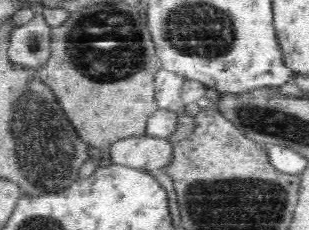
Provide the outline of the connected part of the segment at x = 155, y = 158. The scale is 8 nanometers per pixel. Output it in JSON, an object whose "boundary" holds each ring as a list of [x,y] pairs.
{"boundary":[[[146,134],[115,142],[110,146],[109,155],[114,163],[153,174],[163,171],[172,162],[173,148],[170,138]]]}

